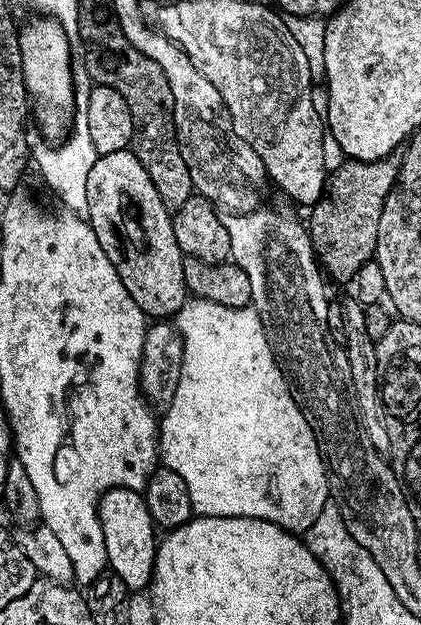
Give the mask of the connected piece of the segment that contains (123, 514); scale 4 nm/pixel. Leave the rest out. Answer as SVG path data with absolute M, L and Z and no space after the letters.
M132 485L107 490L97 501L97 515L107 544L108 569L117 574L119 580L123 580L123 584L127 584L130 592L137 592L144 586L146 589L153 580L159 530L153 524L144 493L133 489Z

